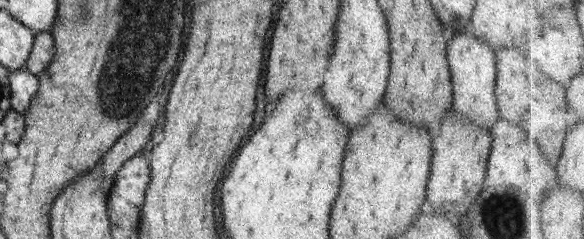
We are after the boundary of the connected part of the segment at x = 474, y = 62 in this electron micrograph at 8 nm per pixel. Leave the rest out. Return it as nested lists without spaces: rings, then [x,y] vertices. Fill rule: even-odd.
[[[461,30],[449,37],[446,58],[450,69],[452,87],[452,107],[463,118],[472,119],[474,125],[491,129],[499,119],[500,112],[495,97],[496,56],[491,44],[479,41],[472,31]]]

